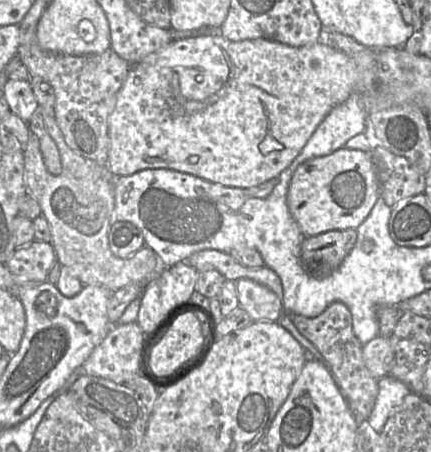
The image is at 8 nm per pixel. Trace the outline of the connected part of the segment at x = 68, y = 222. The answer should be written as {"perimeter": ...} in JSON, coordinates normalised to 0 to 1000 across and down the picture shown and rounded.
{"perimeter":[[[100,250],[100,259],[109,292],[135,327],[144,378],[128,389],[109,376],[93,332],[90,310],[72,294],[53,334],[56,396],[63,429],[88,447],[97,465],[95,478],[102,478],[114,496],[118,538],[130,558],[130,577],[142,588],[158,593],[195,633],[237,633],[260,646],[302,626],[336,626],[350,615],[367,611],[383,591],[371,584],[367,564],[343,544],[332,544],[297,571],[276,571],[260,560],[253,546],[251,515],[253,504],[269,489],[265,485],[267,389],[246,365],[230,365],[220,356],[179,341],[153,319],[146,296],[130,272],[125,250]]]}

